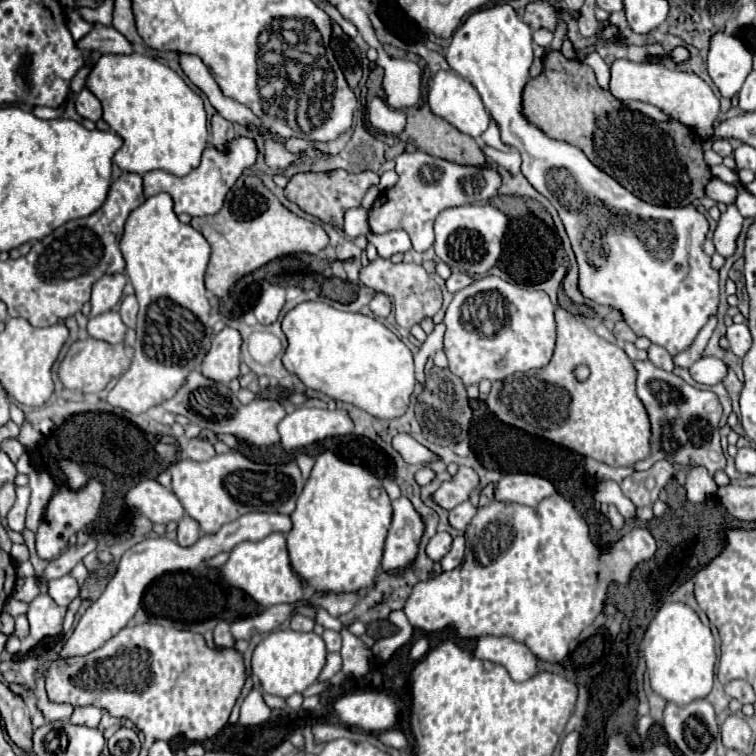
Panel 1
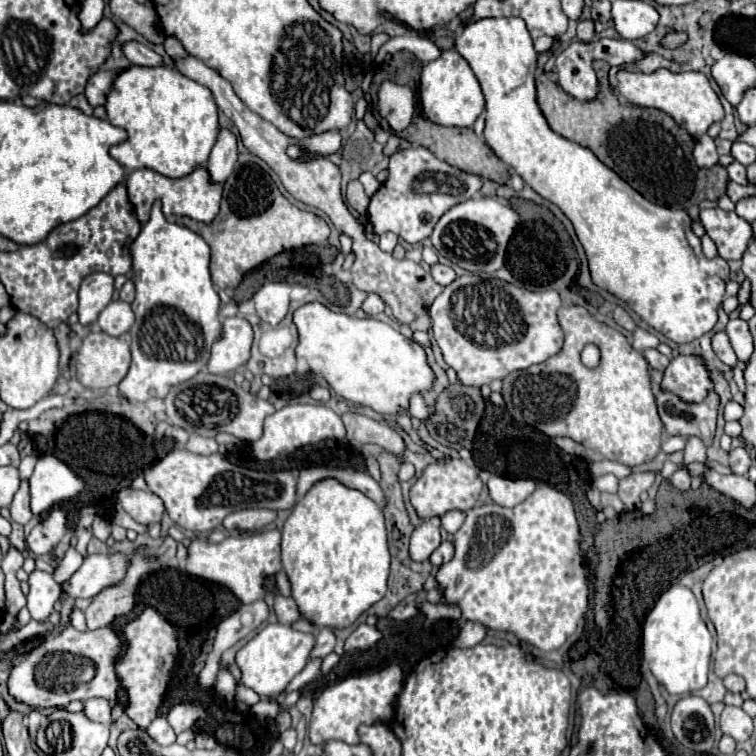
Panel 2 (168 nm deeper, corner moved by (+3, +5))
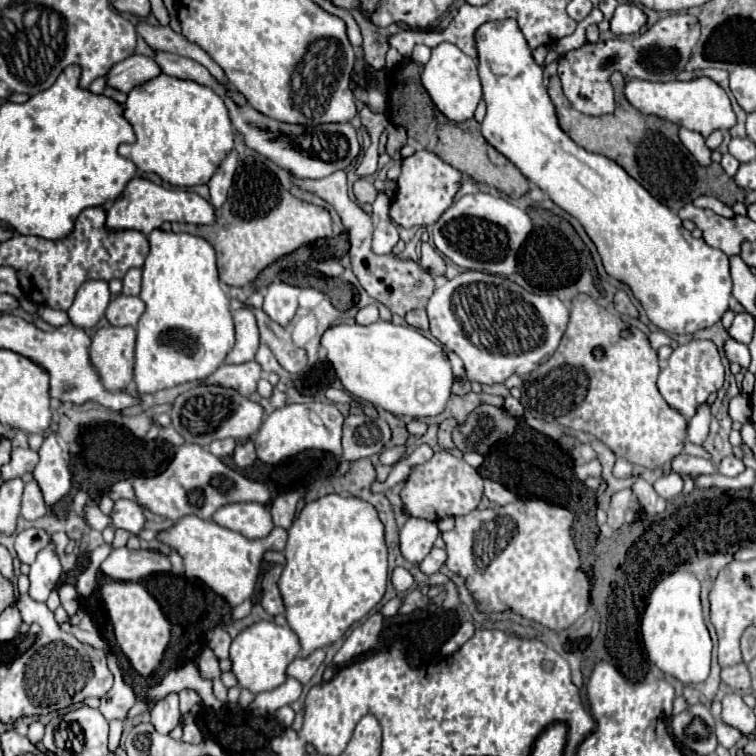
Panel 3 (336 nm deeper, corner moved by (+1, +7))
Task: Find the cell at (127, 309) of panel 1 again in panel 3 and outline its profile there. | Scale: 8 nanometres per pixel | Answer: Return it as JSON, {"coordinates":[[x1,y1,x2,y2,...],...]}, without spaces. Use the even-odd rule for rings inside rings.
{"coordinates":[[130,269,126,273,126,277,122,279,122,283,124,283,124,289,122,289,124,295,138,295,140,293,140,283,142,283,142,271,140,269]]}

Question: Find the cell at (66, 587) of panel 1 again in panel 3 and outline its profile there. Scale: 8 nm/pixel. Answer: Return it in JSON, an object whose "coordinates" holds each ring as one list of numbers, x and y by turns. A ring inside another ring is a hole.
{"coordinates":[[128,547,114,549,100,565,100,575,112,581,138,581,152,573,170,571,168,555,160,551,132,551]]}

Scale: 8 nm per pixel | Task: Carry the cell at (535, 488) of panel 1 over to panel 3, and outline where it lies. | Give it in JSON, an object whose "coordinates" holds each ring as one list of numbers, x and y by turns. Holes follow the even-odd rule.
{"coordinates":[[492,479,484,481,484,495,496,505,508,505,508,503,512,503,516,499,516,495,512,491,508,491,504,485,500,485,500,483,492,481]]}

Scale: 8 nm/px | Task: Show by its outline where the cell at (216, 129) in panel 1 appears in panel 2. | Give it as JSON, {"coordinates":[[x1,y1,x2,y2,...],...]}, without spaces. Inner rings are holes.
{"coordinates":[[222,129,218,135,218,141,210,153,206,171,212,179,212,183,224,183,228,175,232,173,234,165,238,159,238,149,236,149,236,137,232,131]]}

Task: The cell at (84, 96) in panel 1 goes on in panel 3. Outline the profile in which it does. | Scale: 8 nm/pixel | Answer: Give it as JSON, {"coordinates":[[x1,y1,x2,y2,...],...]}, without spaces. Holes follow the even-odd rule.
{"coordinates":[[130,55,124,61,116,63,110,73,108,73,108,87,114,87,122,93,128,93,134,85,142,85,148,79,156,77,160,73,158,65,154,63,152,57,144,55]]}

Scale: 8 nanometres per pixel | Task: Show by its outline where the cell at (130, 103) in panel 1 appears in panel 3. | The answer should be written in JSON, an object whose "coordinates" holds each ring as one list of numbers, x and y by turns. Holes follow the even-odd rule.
{"coordinates":[[160,73,158,77,146,81,144,85,134,87,128,93,128,99,124,103,124,119,132,125,132,129,136,133,136,143,120,145,118,153,122,157,130,159,138,167,138,171,156,173,164,181,168,181,170,185,176,185,176,187,208,183,208,179,218,169,220,161,234,147,234,129,232,129,224,99,212,87,200,85,190,79,178,79,178,77]]}

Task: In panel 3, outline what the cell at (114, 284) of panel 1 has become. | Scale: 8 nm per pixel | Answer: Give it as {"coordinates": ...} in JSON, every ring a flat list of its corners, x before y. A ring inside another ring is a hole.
{"coordinates":[[90,279,82,283,72,307,68,309,72,325,78,325,82,329,94,327,98,319,104,315,108,303,110,303,110,289,106,281]]}

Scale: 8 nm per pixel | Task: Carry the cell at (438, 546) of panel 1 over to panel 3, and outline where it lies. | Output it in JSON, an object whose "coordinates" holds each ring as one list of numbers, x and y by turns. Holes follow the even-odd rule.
{"coordinates":[[410,517,400,529,400,551,410,563,420,563,434,547,440,531,434,521]]}

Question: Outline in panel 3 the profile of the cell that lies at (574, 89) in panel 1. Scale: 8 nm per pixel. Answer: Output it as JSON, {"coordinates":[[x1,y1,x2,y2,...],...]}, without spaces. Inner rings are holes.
{"coordinates":[[618,71,612,73,610,81,616,91,616,111,608,113,608,115,592,117,592,115,584,115,584,113,576,111,572,105,568,105,566,97,562,93,558,75,550,77,548,95,556,107,556,115,558,115,558,123,562,127,562,131,572,141,582,145,586,151,602,153,602,155,610,157,612,161,616,161,618,165,622,165,622,169,626,169,626,173,630,177,634,177,654,199,658,199,666,207,680,209,686,203,692,203,692,199,696,199,700,195,718,197,726,205,732,205,734,201,744,199,744,189,738,187,736,181,732,177,728,177,718,163,716,163,716,167,710,165,706,169,698,165,698,161,682,145,682,141,678,137,680,127,676,123,656,117,656,115,644,115,628,103,628,99,622,93,624,77]]}

